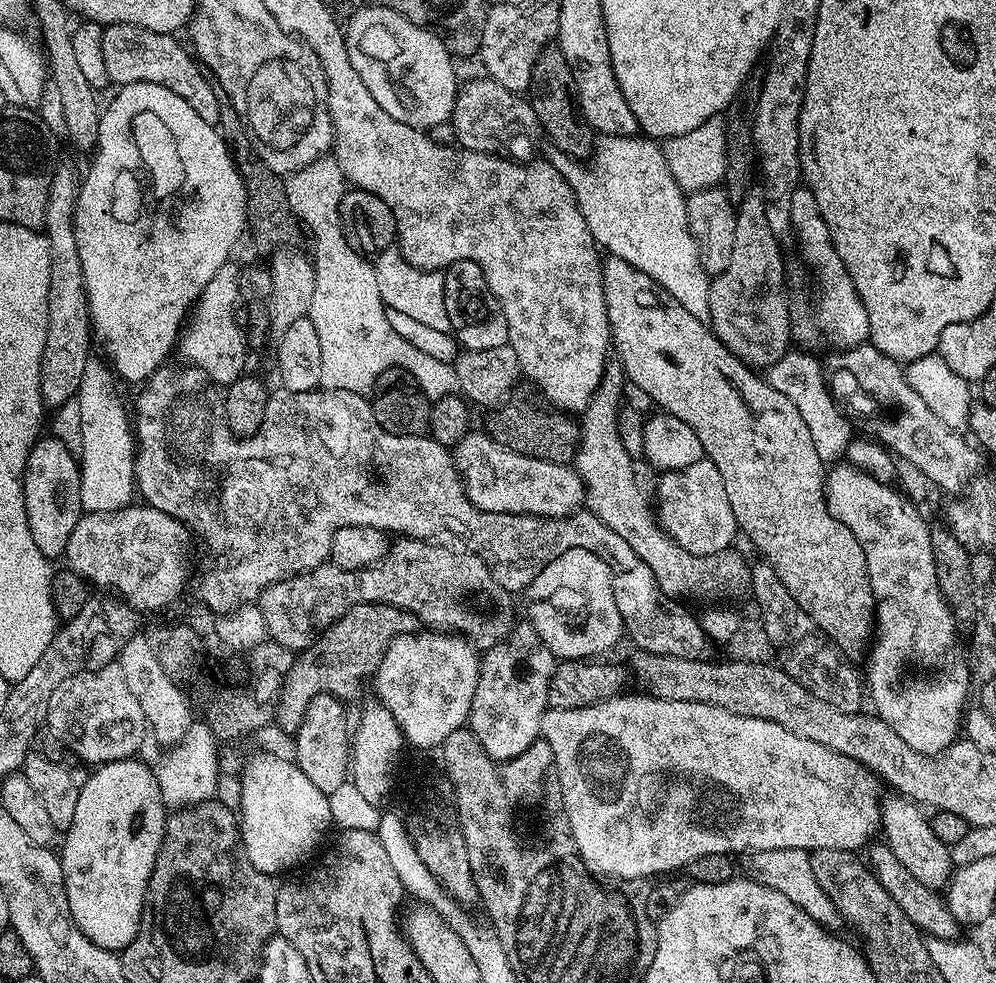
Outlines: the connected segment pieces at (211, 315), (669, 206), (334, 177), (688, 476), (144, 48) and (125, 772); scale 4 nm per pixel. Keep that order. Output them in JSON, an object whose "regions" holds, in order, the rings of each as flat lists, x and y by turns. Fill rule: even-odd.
{"regions":[[[224,264,218,270,218,274,214,274,214,278,206,282,206,290,202,290,199,300,196,301,190,323,178,344,179,351,184,351,184,356,188,359,185,361,191,367,202,369,216,386,233,384,239,376,245,375,244,355,250,352,244,332,236,320,241,269,235,268,234,264]],[[640,134,600,136,587,162,560,158,555,165,574,190,597,245,608,256,622,258,642,270,642,274,654,278,694,318,707,321,710,277,698,258,698,246,690,234,686,193,674,182,674,174,666,166,664,149,656,143,655,139]],[[335,155,319,156,314,162,310,162,310,166,302,166,302,170,287,173,284,189,290,202,290,210,306,229,307,235,308,232,312,235,310,256,316,273,314,298,310,302,307,316,310,322,314,322,314,330,318,330,322,345,320,388,329,392,350,390,368,394,377,387,379,378,386,369,406,366,420,389,428,395,429,401,435,402,444,396,452,396,460,386,455,367,452,365,458,355,456,338,451,331,434,330,433,327,422,325,417,319,413,319,413,316,385,307,379,296,373,261,352,249,350,242,346,242,346,234,340,225,340,203,346,191,346,181]],[[702,458,676,472,665,472,659,478,660,485,656,488,656,500,660,503,658,523,668,533,668,537,678,546,682,546,682,550,695,556,719,557,727,553,731,549,728,547,731,546,732,539,738,536,738,529,734,510,730,510,730,502,726,502,724,483,722,474,718,474,718,466,714,466,714,462,710,462,707,458]],[[133,24,107,25,102,34,102,62,106,62,109,81,116,86,134,82,154,82,158,86,166,86,166,90,174,90,178,98,186,98,186,102,190,102,203,121,213,126,219,125,221,93,214,87,197,57,187,47,184,49,176,39,175,35,151,32,136,28]],[[129,758,127,760,115,760,109,764,99,765,89,775,87,782,80,785,80,793,78,794,78,806,74,809,74,822,63,833,64,849,59,849,60,865,64,871,64,885,66,886,66,898,70,902,70,914,74,918,74,922,82,930,82,934,86,938,90,938,90,942,94,942,98,946,102,946,106,950,119,953,127,946,131,940,136,937,136,931,140,929,140,917,144,914,144,896,148,893,148,879,152,876,154,870,154,862,158,850,162,846,162,838,164,837,164,822,166,819,166,802,160,793,160,787,156,781,155,771,151,767,140,761,140,758]]]}

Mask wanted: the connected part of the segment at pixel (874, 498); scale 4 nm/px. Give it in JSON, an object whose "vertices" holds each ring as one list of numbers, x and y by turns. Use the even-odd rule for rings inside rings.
{"vertices":[[840,462,827,469,824,481,824,498,828,501,828,511,832,512,834,518,838,518,848,527,850,534,854,534,854,538,858,538,858,542,862,546,862,550,866,556,866,570,870,578,872,593,876,599,874,639,871,641,870,647,866,652,866,657,868,656,866,692,870,697,870,704,872,700,873,706,876,707,873,708,875,715,880,716,882,722,886,722,886,726,890,726,890,730,894,730,894,734,898,734,898,738,904,739,906,746,914,746,914,750,918,750,927,756,937,756,938,753,945,752,950,745,956,743,958,733,961,731,962,713,966,708,964,698,968,694,968,688,970,689,969,667,963,659,960,661,960,652,956,649,956,632,958,632,958,628,953,621,952,612,943,598,942,590,939,589,937,575,934,572,934,555,930,548,931,530,929,528,929,521,924,521,920,517,921,509,913,504,899,487,893,486,891,488,892,486,891,483,874,478,870,474,863,472,860,468,855,468,853,464]]}

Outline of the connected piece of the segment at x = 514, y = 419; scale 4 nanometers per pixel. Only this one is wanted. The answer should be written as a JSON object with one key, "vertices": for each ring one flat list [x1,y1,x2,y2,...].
{"vertices":[[512,398,501,403,489,415,493,416,489,418,486,425,488,435,518,454,526,454,530,458,539,460,549,460,555,464,571,465,576,459,576,449,580,442,579,423,571,415,557,414,552,410,540,413,538,409,531,408,526,401,516,399]]}

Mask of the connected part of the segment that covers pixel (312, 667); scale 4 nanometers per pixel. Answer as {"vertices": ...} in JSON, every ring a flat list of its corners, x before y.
{"vertices":[[356,604,346,614,342,614,340,620,321,632,316,637,316,641,308,648,303,649,293,659,288,666,288,672,285,674,282,683,279,685,280,701,274,704,274,724,280,727,282,731,288,734,294,734,299,730,302,718,306,714,306,706,310,706,310,698,314,698,319,692,325,691,329,687,328,676,340,676,340,689,338,695,341,700,351,702,360,692,360,687,364,684,364,679,375,677,376,668,382,662,382,658,386,654,386,650,390,646,390,642,394,642,396,636,400,636,403,632,416,632,418,621,413,612,407,612,401,608,395,608,389,604]]}

